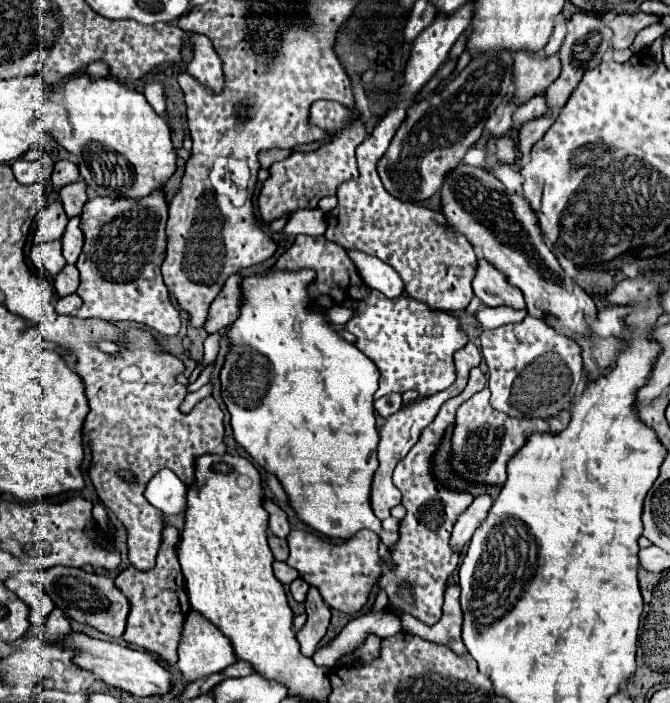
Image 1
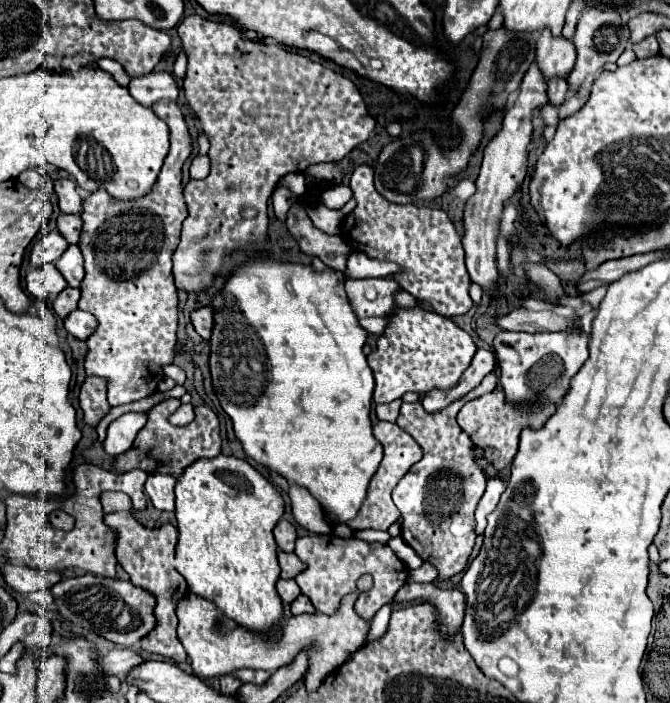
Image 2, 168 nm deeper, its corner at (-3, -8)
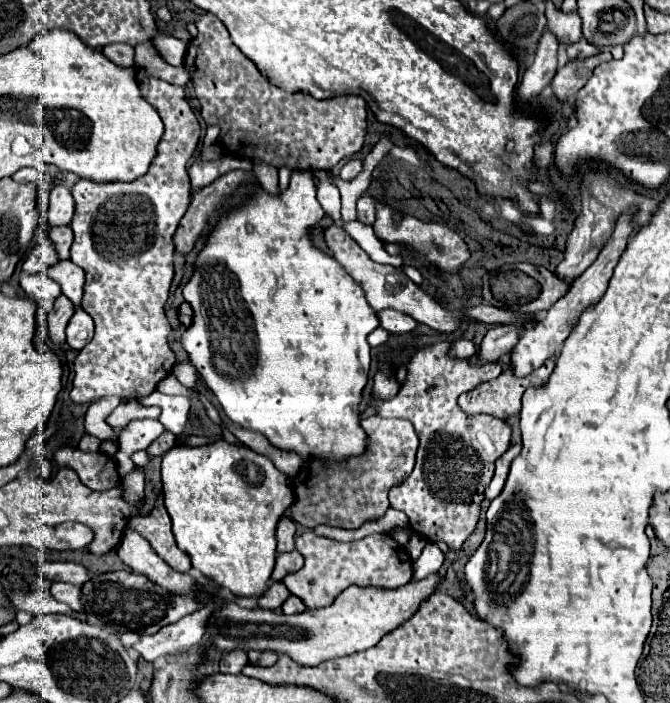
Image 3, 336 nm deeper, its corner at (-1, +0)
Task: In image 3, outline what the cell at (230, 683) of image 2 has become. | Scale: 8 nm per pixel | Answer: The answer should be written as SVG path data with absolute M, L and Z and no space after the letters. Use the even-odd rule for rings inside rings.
M230 651L220 659L220 673L242 673L242 667L248 665L246 651Z

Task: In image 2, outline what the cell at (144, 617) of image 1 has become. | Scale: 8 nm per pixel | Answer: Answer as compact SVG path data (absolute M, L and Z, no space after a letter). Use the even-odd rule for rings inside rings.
M114 511L104 517L104 523L112 527L118 533L116 543L116 559L122 565L122 569L130 575L130 581L138 587L144 587L146 591L152 591L156 595L156 619L158 625L148 637L142 639L142 649L154 655L162 655L174 661L186 661L186 651L176 635L178 619L176 619L176 601L178 597L184 597L188 593L186 579L176 571L174 567L174 547L178 541L178 531L174 525L164 523L160 527L148 529L140 525L130 511Z

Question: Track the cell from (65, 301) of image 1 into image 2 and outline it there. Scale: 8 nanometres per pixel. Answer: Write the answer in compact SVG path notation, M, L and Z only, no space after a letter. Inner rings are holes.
M76 309L76 311L72 311L72 317L68 317L64 321L64 327L78 341L86 341L92 335L92 331L98 327L98 323L96 323L96 317L92 317L90 313Z

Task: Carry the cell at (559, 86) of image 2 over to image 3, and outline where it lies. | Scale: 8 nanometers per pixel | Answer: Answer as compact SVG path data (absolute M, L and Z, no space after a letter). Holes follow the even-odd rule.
M580 39L578 43L574 43L572 47L568 47L566 49L566 53L568 53L568 59L588 59L590 55L596 55L596 53L600 53L602 49L598 49L598 47L594 47L594 45L590 45L588 41L584 41L584 39Z

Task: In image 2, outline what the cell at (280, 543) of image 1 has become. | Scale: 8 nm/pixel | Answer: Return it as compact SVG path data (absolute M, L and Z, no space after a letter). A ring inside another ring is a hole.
M280 551L278 553L278 561L280 561L280 567L282 567L282 577L284 579L294 579L296 575L300 575L306 569L304 563L294 553Z

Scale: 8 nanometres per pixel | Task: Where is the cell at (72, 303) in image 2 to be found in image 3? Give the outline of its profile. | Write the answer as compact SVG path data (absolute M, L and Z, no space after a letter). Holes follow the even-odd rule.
M60 295L60 297L54 301L52 311L46 315L46 319L48 319L48 337L50 337L50 341L52 341L56 347L66 339L64 329L66 329L66 325L68 325L68 321L70 321L70 317L72 317L74 311L76 311L74 303L70 303L70 301L66 299L66 295Z

